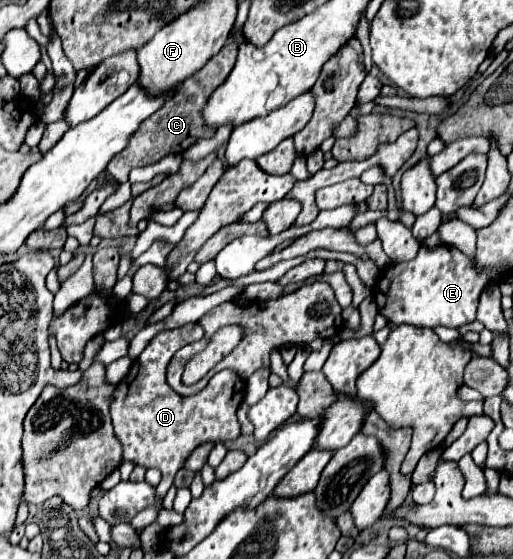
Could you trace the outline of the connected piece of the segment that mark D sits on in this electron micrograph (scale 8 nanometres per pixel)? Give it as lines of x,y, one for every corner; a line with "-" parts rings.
200,321
194,323
186,323
182,327
176,329
166,329
162,333
158,333
148,347
142,351
142,355
132,363
130,373
126,375
126,379
122,379
118,383
118,391
114,393
114,403
110,405
110,413
112,413
112,425
114,425
114,433
118,435
122,447
124,447
124,461
134,461
136,465
142,467
158,467
162,471
162,478
156,487
156,492
160,499
164,499
166,493
172,487
176,471
184,465
186,457
204,441
232,441
240,435
240,423
236,419
236,409
244,399
244,381
238,379
238,375
234,375
234,371
224,369
218,371
208,385
192,395
192,397
182,397
178,395
168,383
166,383
166,367
172,359
172,355
182,349
184,345
202,339
204,329
200,325

